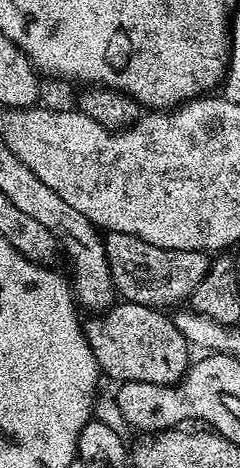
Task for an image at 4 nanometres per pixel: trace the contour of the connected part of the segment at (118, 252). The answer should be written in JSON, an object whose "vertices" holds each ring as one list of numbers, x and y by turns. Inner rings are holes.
{"vertices":[[110,232,104,236,106,262,110,266,112,286,127,303,141,304,147,308,168,310,171,304,187,301,198,290,198,282,206,278,210,256,194,250,166,250,162,246,150,246,142,238]]}

